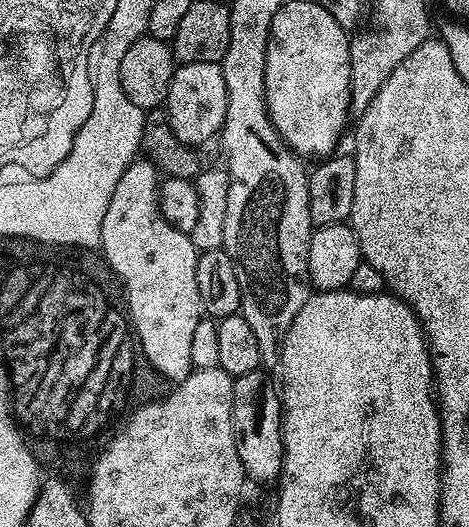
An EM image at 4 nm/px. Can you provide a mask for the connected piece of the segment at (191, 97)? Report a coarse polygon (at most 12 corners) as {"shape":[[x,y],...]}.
{"shape":[[219,63],[176,68],[165,110],[177,139],[200,147],[225,123]]}

